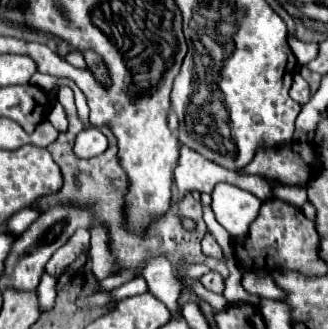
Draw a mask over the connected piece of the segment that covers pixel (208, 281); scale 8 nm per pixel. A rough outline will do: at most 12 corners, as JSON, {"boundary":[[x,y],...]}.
{"boundary":[[209,271],[201,277],[205,289],[223,295],[225,281]]}

